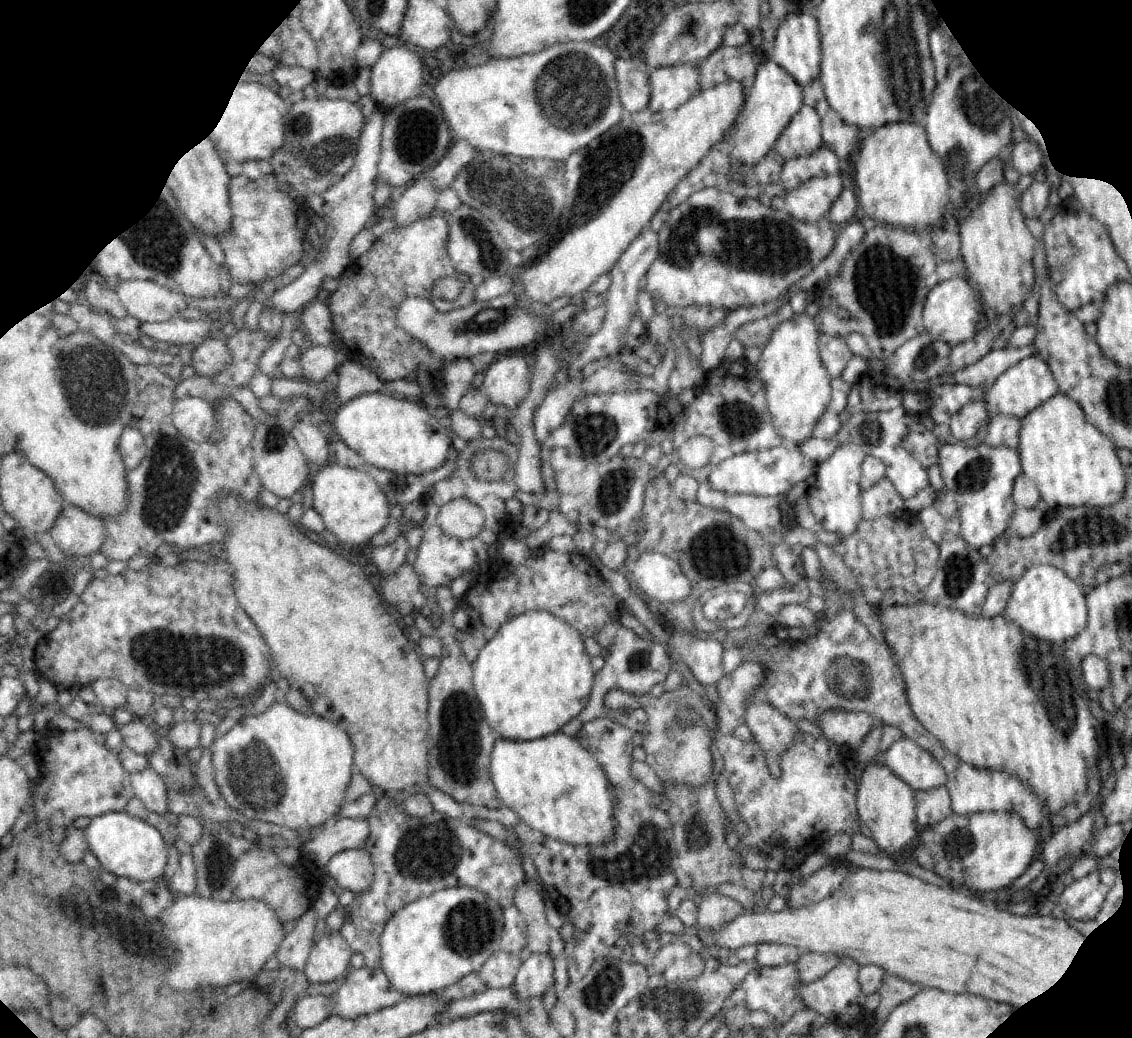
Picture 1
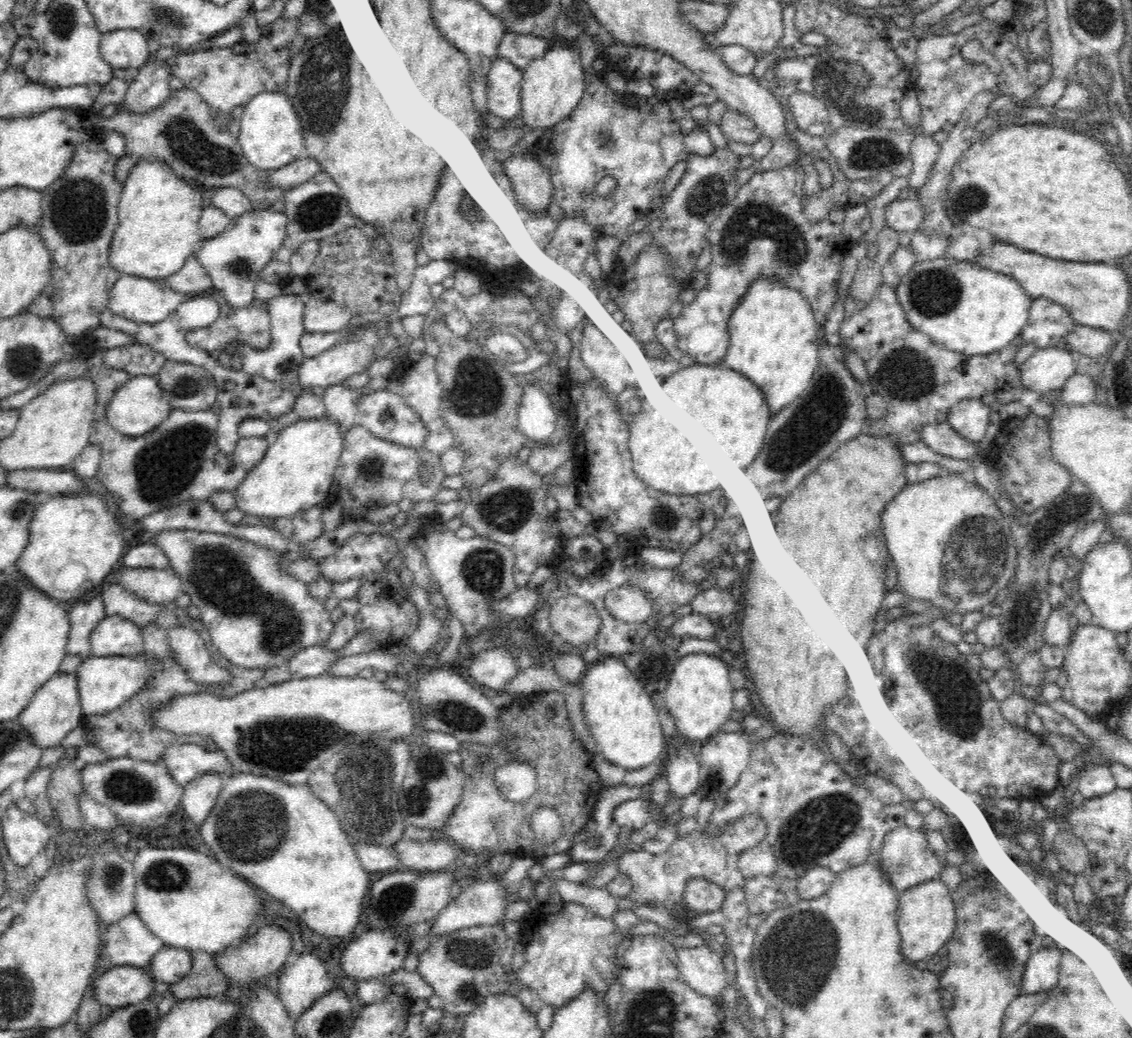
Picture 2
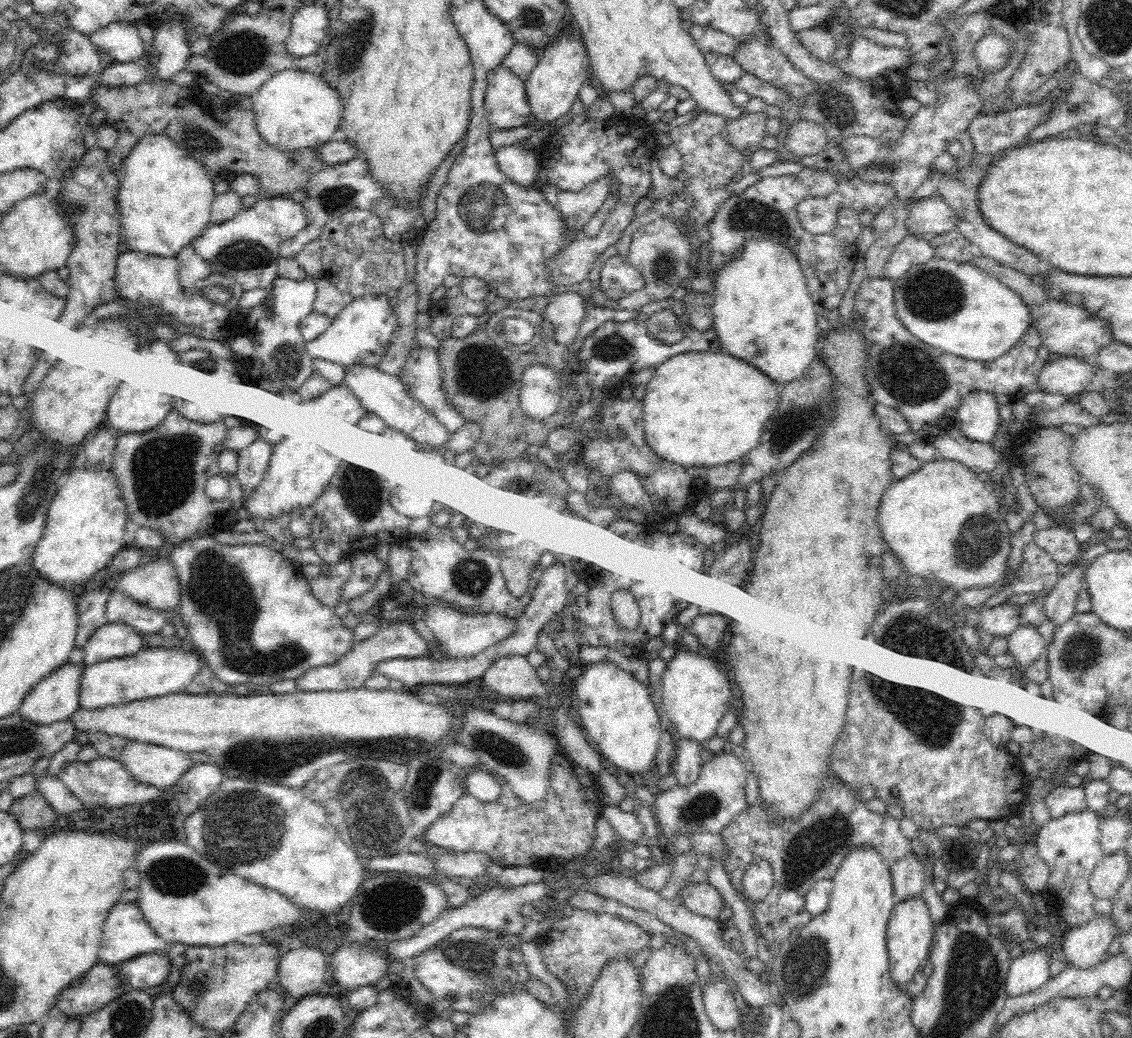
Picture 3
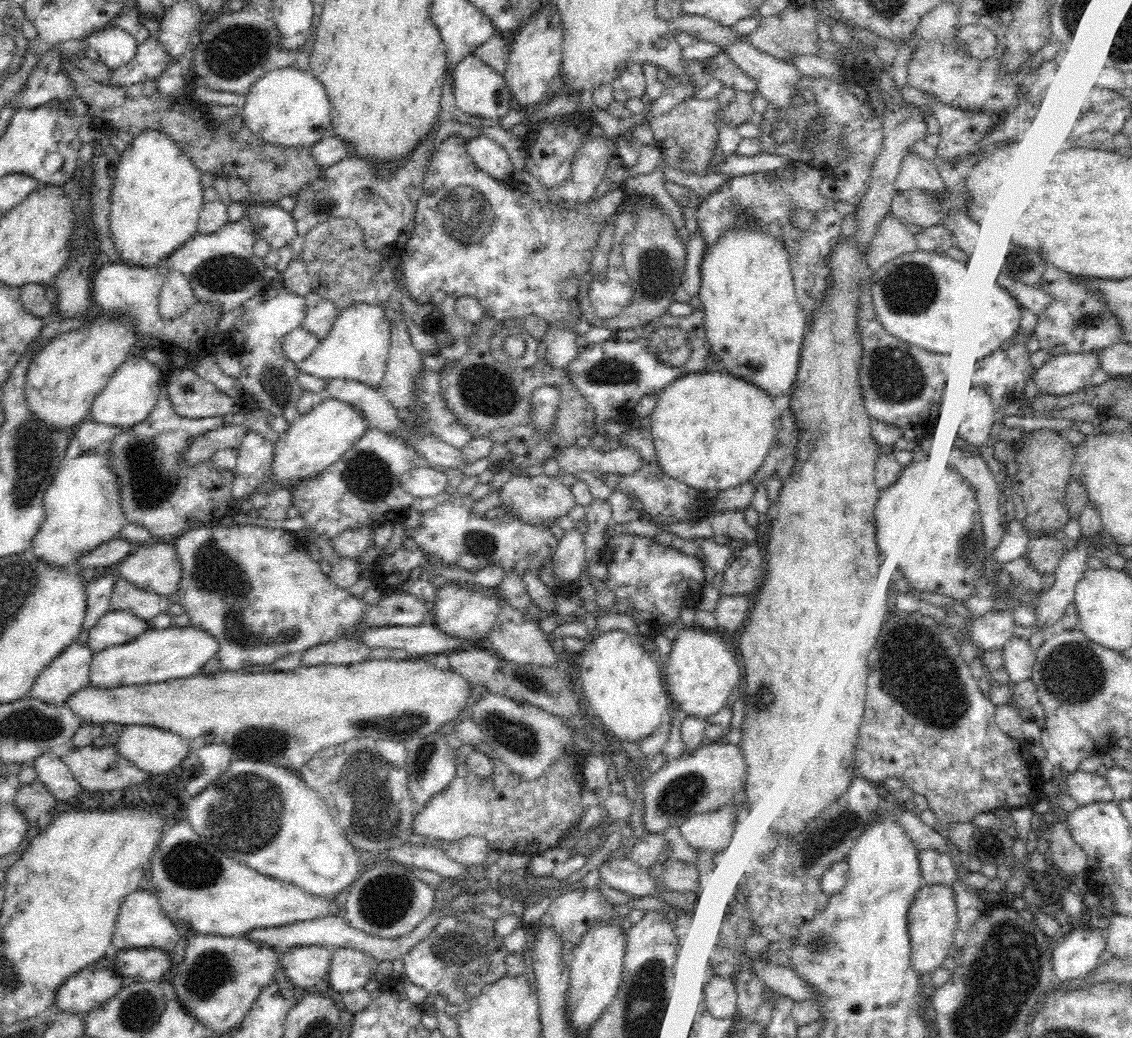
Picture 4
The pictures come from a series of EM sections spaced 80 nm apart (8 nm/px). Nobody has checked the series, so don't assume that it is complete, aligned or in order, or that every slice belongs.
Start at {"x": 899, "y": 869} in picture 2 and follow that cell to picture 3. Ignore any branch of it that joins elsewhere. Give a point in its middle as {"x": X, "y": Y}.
{"x": 909, "y": 879}

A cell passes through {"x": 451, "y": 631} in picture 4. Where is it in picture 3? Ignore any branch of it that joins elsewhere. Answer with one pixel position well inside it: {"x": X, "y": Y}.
{"x": 458, "y": 636}

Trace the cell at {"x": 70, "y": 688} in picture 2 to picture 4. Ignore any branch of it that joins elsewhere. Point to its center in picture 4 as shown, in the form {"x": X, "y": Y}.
{"x": 72, "y": 670}

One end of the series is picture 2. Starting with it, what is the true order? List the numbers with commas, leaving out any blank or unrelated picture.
2, 1, 3, 4

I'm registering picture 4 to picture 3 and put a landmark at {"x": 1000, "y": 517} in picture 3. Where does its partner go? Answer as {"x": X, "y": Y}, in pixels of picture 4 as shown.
{"x": 987, "y": 528}

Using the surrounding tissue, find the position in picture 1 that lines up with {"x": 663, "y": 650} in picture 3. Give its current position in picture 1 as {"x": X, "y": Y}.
{"x": 406, "y": 518}

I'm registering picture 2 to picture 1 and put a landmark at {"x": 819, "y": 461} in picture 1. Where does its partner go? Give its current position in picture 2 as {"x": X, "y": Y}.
{"x": 342, "y": 385}

